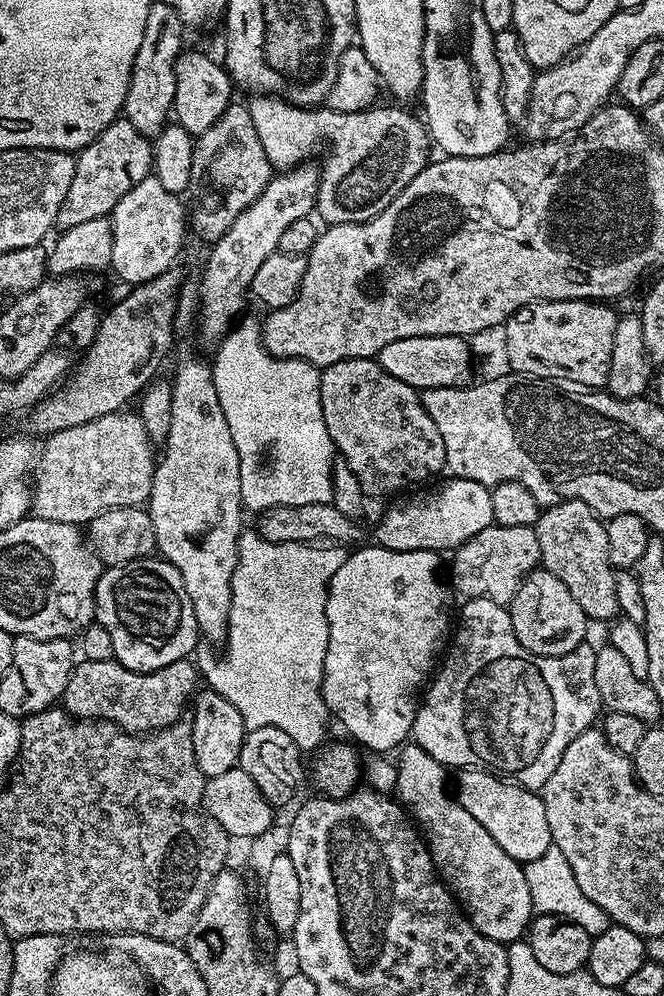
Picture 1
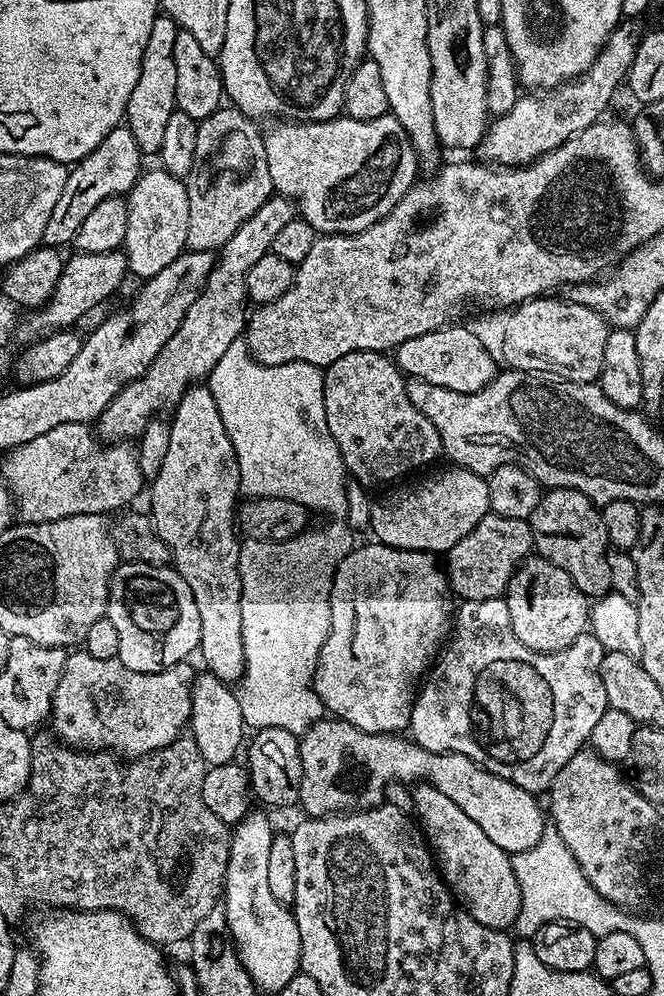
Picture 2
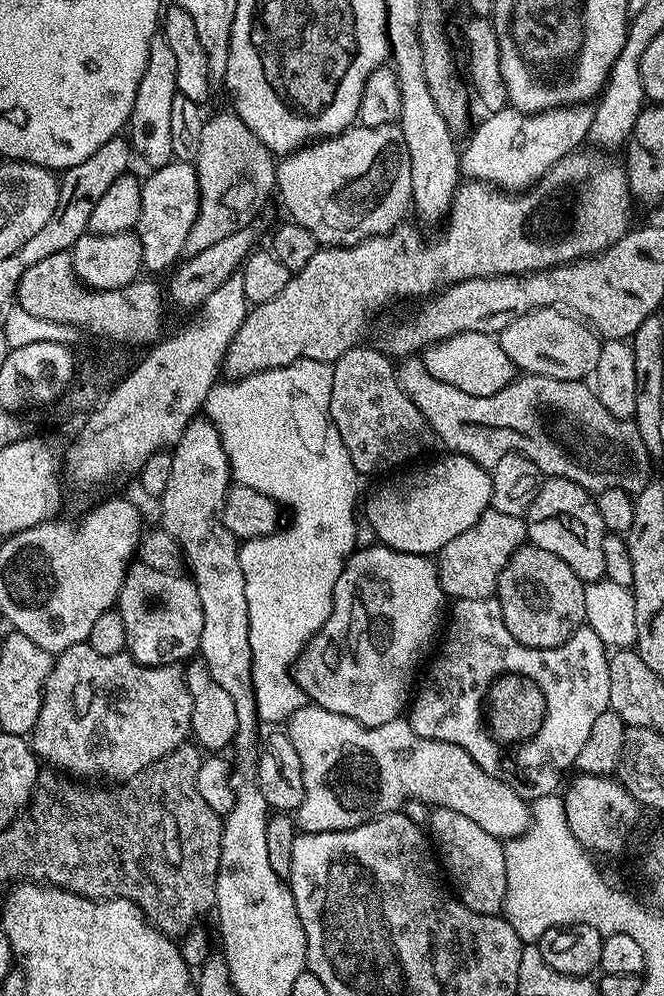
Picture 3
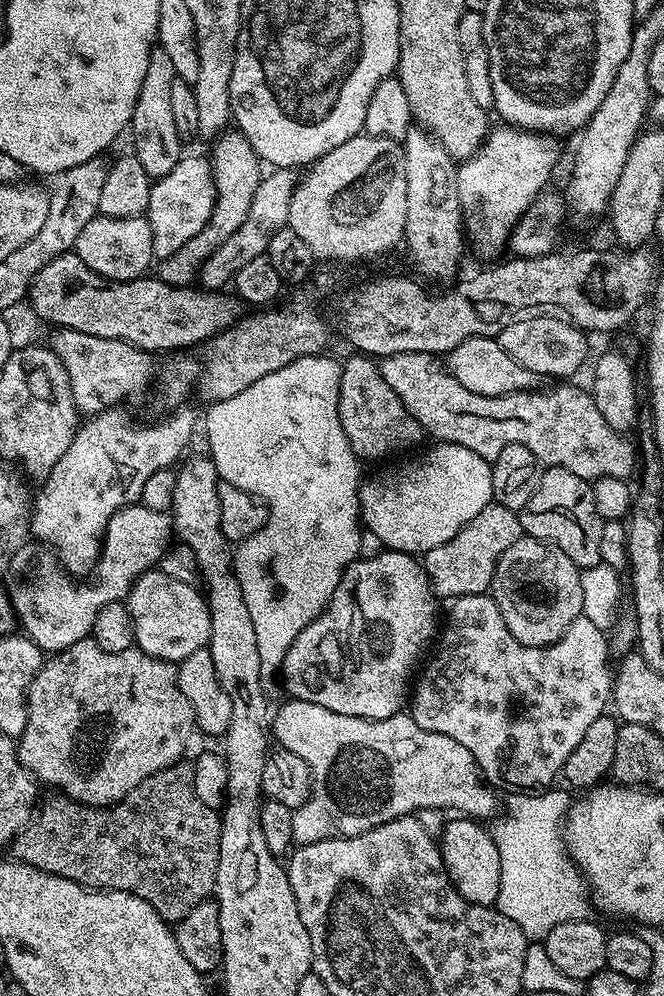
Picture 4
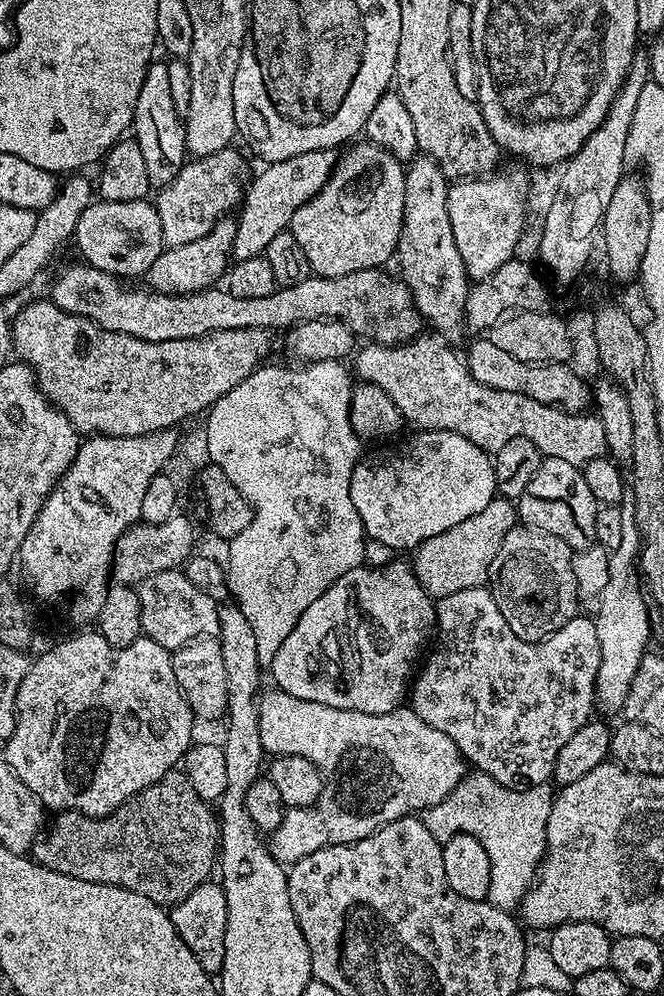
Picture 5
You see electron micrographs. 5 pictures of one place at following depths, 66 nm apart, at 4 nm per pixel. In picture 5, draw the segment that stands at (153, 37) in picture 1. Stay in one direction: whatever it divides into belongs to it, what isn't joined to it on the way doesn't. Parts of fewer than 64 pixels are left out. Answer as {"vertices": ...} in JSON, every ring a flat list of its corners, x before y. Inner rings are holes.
{"vertices":[[167,63,149,64,142,91,138,94,131,131,142,150,142,162,146,162,146,174,153,186,170,183,184,169,189,155,188,143,184,137,183,119,174,106,174,98,170,98,170,70]]}

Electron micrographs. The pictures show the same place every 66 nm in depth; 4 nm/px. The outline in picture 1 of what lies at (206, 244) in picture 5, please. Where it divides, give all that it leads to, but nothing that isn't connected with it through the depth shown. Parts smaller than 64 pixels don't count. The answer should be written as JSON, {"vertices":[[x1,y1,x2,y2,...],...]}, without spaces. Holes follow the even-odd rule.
{"vertices":[[247,103,229,104,222,118,194,140,194,166,190,166,191,231,193,228,202,239,215,242,234,226,234,218,266,190,273,175,272,163,266,158,266,150,262,150]]}

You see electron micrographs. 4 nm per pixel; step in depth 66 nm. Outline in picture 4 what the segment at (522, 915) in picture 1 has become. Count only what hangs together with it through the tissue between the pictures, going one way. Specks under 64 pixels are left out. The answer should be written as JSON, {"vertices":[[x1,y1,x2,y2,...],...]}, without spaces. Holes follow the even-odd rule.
{"vertices":[[472,818,449,819,438,837,444,869,450,882,466,898,466,902,478,906,495,905,498,898,498,882,502,878,502,862,498,858,495,835,483,828,483,823]]}

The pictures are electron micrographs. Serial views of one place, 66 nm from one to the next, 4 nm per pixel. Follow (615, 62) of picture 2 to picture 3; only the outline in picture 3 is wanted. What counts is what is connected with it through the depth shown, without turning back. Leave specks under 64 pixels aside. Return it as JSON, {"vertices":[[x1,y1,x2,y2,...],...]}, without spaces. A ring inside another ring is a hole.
{"vertices":[[591,103,568,104,564,108,545,108,543,112,520,112,517,108,507,107,497,112,489,112,484,121,471,129,472,137,460,152,460,170,468,180,483,180,503,191,519,194,525,188,537,184,551,168,566,154,577,151,580,143,588,140,588,131,594,108]]}

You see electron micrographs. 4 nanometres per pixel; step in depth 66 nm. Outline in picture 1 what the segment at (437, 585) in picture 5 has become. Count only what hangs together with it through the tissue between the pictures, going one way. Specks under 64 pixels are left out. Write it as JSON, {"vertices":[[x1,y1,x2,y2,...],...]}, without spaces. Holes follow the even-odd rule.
{"vertices":[[493,522,488,528,478,531,468,541,451,553,451,587,461,592,461,597,473,600,479,596,490,598,490,602,511,605,518,586,540,564,540,547,535,527,502,526]]}

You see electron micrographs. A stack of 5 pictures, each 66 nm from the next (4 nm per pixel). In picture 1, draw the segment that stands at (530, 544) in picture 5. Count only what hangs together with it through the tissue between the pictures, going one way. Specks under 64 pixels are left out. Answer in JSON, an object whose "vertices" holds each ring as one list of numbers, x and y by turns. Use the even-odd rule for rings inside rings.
{"vertices":[[543,566,537,567,518,586,518,594,514,594,510,605,512,625,518,642,526,650,536,656,561,656,575,650,579,644,585,643,590,627,588,615,574,602,570,590,565,584,554,578]]}

